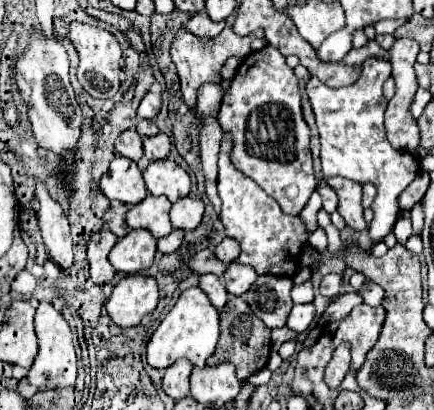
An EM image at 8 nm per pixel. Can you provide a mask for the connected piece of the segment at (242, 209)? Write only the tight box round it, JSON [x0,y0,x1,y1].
[219,132,309,278]

